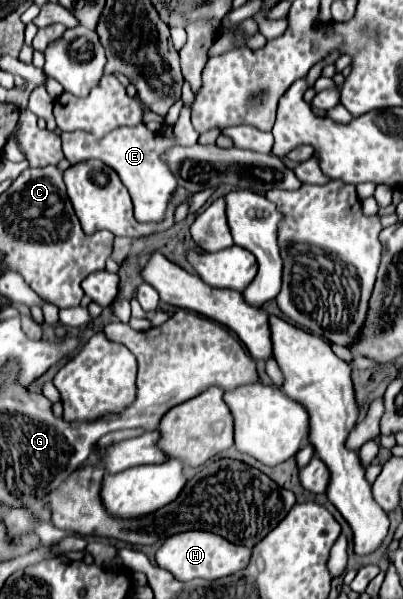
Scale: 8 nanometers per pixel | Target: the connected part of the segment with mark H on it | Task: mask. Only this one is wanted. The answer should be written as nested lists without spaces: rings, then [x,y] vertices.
[[[193,530],[193,532],[181,532],[177,536],[169,536],[155,552],[155,562],[157,566],[169,570],[177,580],[193,580],[193,578],[217,580],[245,568],[249,564],[249,556],[251,556],[249,548],[229,544],[225,538],[213,532]]]

